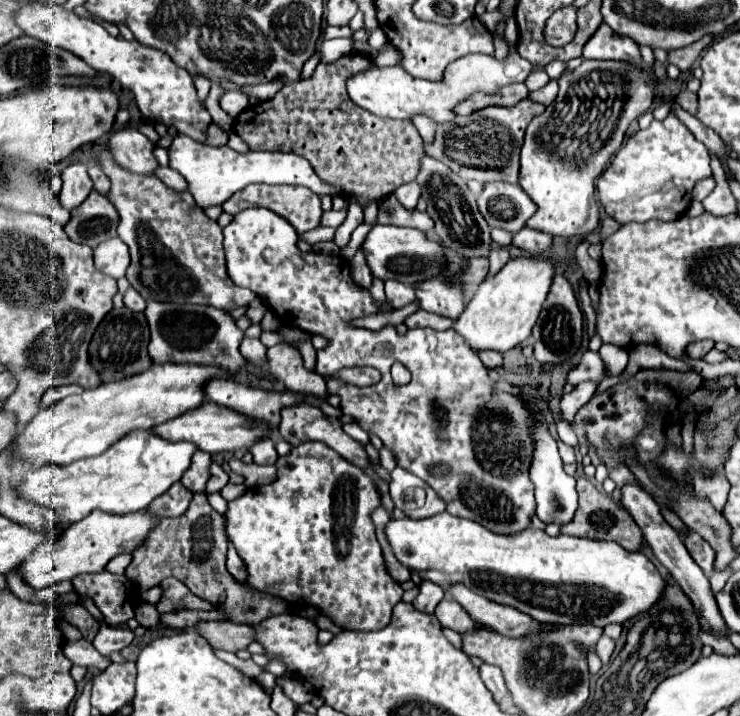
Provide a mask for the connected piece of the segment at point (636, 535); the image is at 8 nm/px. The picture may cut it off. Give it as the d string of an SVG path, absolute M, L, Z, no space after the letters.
M578 478L578 494L580 494L580 504L578 504L578 516L574 514L574 520L570 524L564 524L560 528L562 534L568 536L580 536L580 538L592 538L592 540L610 540L626 548L628 552L634 552L640 548L642 542L642 532L638 524L632 520L632 516L616 504L606 492L602 492L592 480L588 478Z

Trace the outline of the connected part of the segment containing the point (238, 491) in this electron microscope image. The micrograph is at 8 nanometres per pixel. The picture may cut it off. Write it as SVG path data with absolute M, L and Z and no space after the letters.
M228 484L220 494L230 502L230 500L236 500L238 496L242 496L246 492L246 486L244 484Z

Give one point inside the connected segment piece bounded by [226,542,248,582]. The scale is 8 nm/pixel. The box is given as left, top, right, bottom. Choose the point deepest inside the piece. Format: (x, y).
(235, 566)

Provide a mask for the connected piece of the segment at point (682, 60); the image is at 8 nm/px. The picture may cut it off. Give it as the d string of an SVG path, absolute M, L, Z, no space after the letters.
M704 36L702 40L690 44L690 46L684 46L684 48L676 48L676 50L670 50L670 62L676 64L682 72L690 70L692 64L696 62L696 58L700 56L700 52L712 42L712 36Z

